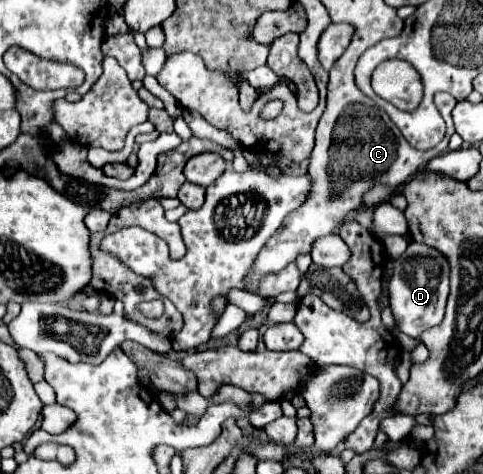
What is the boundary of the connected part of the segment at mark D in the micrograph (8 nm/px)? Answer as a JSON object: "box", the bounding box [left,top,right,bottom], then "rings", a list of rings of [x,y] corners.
{"box":[390,243,448,337],"rings":[[[410,243],[402,257],[394,261],[394,277],[390,279],[390,309],[396,319],[396,327],[410,337],[420,337],[426,329],[436,327],[444,317],[448,293],[446,259],[424,243]]]}

